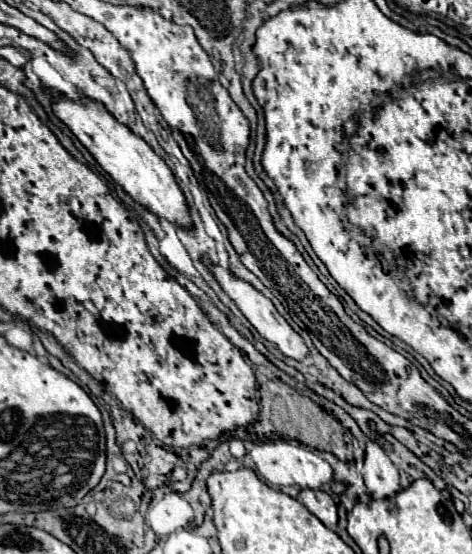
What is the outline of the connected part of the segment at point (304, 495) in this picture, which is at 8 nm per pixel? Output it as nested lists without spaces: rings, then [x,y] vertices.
[[[302,489],[298,499],[302,501],[302,505],[316,515],[328,529],[335,530],[338,525],[338,506],[334,503],[334,499],[324,493],[324,491],[316,491],[316,489]]]

